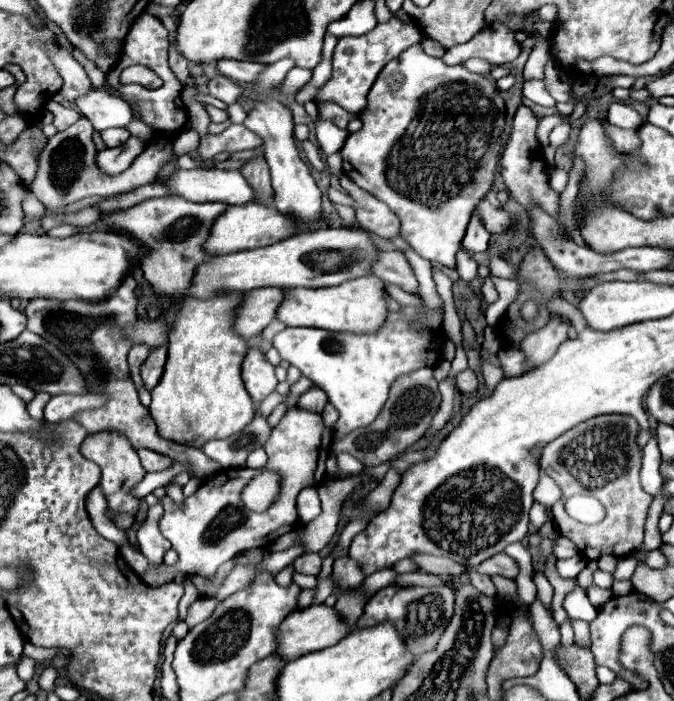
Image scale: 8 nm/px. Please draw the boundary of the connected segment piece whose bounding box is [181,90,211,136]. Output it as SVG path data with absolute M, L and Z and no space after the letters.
M183 90L183 94L181 94L181 98L183 98L183 102L185 102L185 106L187 106L187 112L189 112L189 126L191 128L195 128L201 136L205 136L207 134L207 126L209 126L209 116L207 116L207 112L205 112L205 108L199 104L199 102L195 102L193 100L193 96L195 96L197 92L195 90Z

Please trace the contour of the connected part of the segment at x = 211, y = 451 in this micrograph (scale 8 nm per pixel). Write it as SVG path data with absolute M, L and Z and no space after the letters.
M257 410L255 418L239 434L225 440L211 440L203 446L203 452L223 468L243 468L247 454L255 448L261 448L269 436L271 426L267 418Z

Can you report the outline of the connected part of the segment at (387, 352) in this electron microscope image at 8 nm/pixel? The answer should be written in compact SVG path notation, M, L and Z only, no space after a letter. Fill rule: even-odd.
M423 300L419 308L403 306L399 312L389 312L387 320L375 334L353 332L327 332L317 328L285 328L273 338L273 346L283 360L297 366L303 376L311 378L337 408L339 420L333 426L333 434L345 436L355 428L371 424L389 394L391 384L409 372L419 368L435 368L441 356L441 322L443 312L429 308ZM417 326L421 330L417 330Z

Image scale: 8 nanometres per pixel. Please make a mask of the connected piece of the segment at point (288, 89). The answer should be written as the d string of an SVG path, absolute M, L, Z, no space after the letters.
M293 68L289 74L287 74L287 78L285 78L285 82L283 82L283 94L291 94L291 92L297 92L303 84L307 84L309 80L311 80L311 76L313 76L313 72L311 70L307 70L307 68Z

